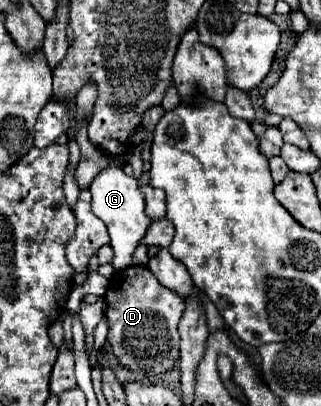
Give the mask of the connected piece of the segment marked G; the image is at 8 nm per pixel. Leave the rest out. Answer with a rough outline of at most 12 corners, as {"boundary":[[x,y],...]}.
{"boundary":[[120,158],[92,180],[92,212],[124,270],[150,226],[138,180]]}

